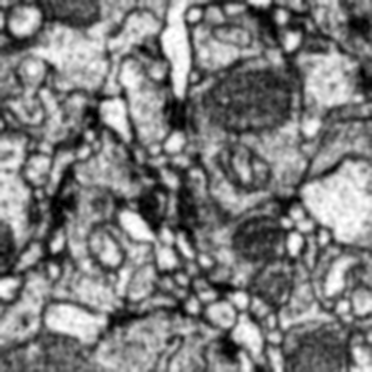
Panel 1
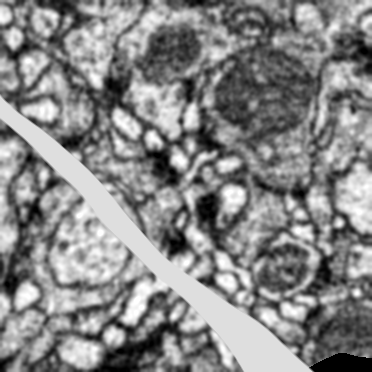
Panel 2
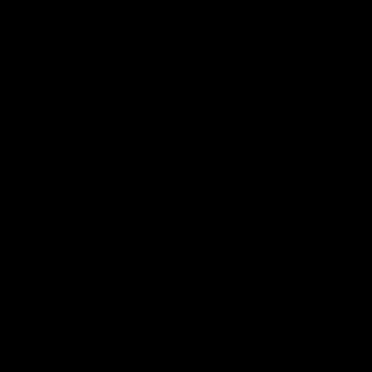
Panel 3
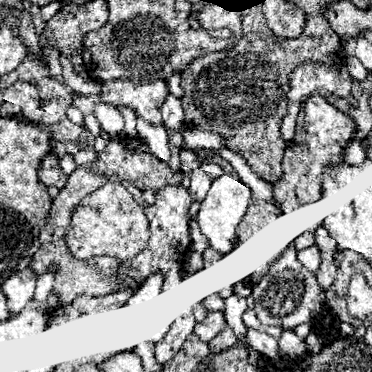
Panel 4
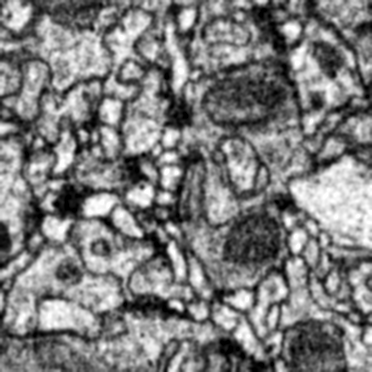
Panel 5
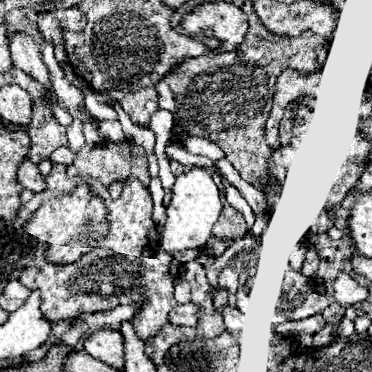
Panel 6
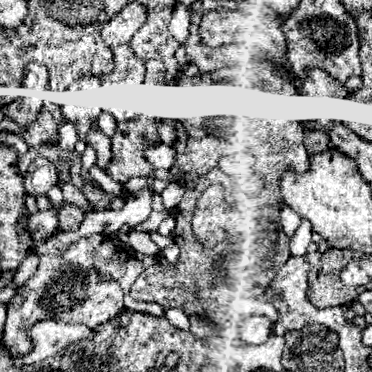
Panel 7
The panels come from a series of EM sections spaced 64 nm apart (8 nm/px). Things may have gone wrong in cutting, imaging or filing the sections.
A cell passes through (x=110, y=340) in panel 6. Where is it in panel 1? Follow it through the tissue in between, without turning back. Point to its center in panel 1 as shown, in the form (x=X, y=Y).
(x=69, y=320)

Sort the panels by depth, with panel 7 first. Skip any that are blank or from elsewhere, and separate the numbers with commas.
7, 5, 1, 2, 4, 6

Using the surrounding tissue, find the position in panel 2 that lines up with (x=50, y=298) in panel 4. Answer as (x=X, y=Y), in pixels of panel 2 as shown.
(x=26, y=325)

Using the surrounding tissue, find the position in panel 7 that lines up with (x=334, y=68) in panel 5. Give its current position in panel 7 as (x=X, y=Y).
(x=335, y=47)

